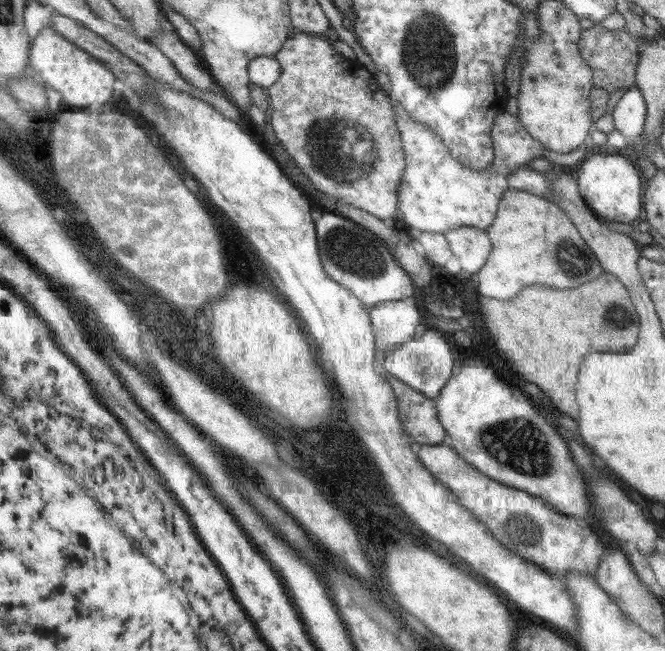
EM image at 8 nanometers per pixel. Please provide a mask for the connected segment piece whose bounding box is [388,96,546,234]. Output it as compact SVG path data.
M390 99L395 112L396 126L403 139L404 156L407 164L403 180L399 184L399 204L396 224L417 228L424 232L446 234L456 227L471 226L486 230L495 220L503 192L510 189L507 176L517 168L527 166L534 158L542 157L546 148L532 138L522 121L508 111L494 116L490 138L494 147L494 160L485 169L473 169L456 160L444 144L440 135L429 126L415 121L400 101Z

